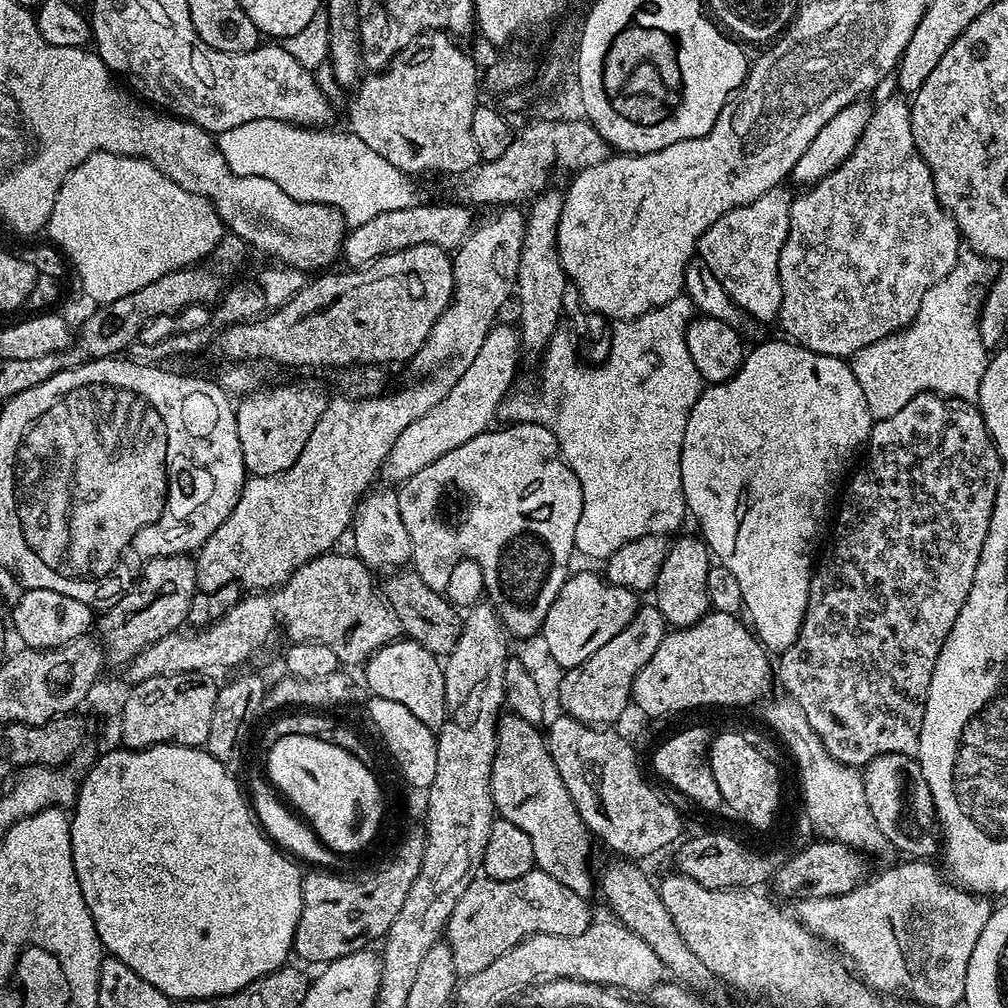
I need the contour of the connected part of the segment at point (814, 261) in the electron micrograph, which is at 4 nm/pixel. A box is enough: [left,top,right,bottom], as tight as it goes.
[778,95,962,358]

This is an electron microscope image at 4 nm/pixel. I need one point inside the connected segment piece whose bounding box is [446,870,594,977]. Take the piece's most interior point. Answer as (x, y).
(493, 916)

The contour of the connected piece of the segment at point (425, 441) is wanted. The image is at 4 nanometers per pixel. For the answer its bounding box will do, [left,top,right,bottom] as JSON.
[379,322,520,484]

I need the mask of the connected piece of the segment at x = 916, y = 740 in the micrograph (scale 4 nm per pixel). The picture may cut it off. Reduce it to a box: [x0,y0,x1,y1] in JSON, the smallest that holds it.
[778,392,1000,770]

